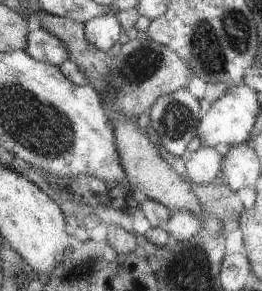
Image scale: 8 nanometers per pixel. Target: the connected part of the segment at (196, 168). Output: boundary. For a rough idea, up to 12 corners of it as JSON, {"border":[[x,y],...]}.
{"border":[[203,144],[186,161],[185,177],[208,185],[221,177],[225,155]]}

